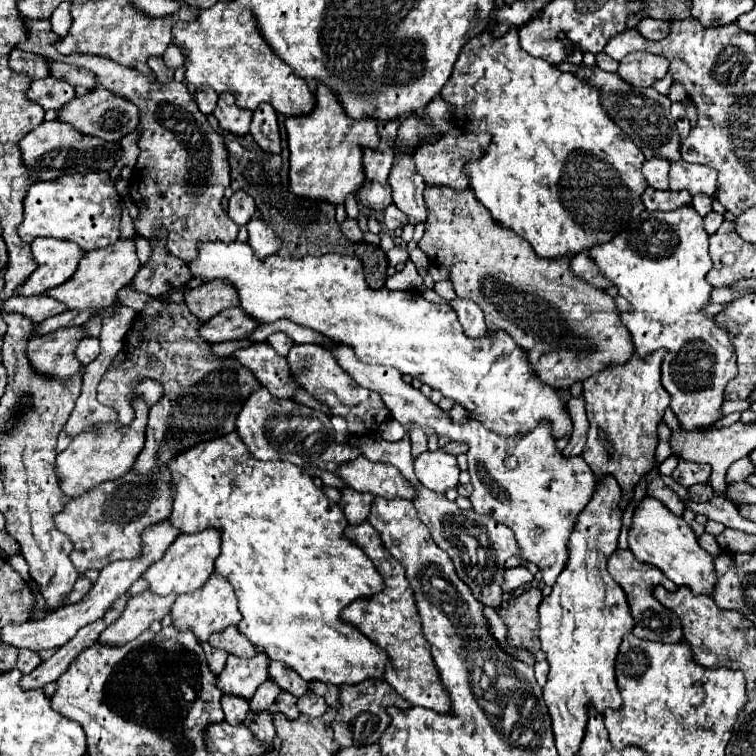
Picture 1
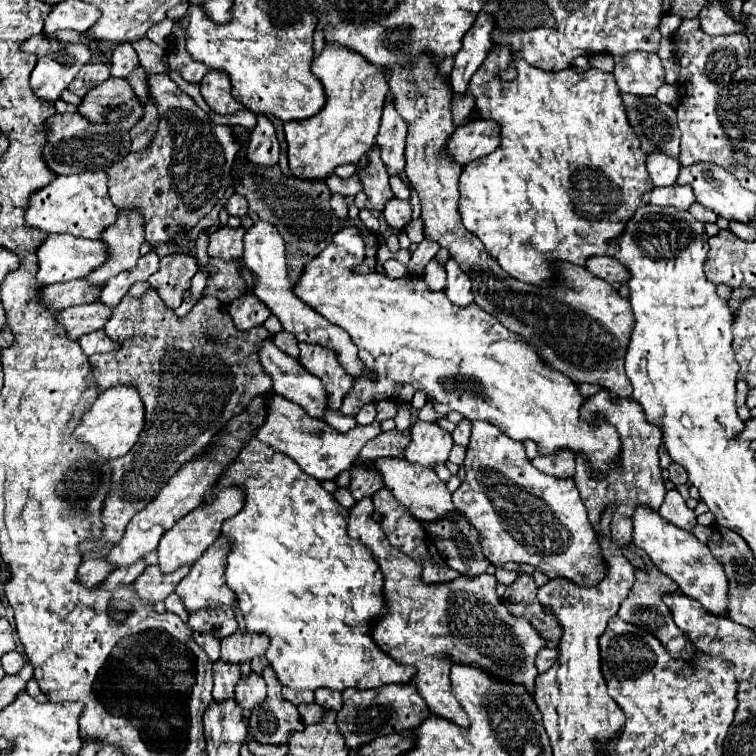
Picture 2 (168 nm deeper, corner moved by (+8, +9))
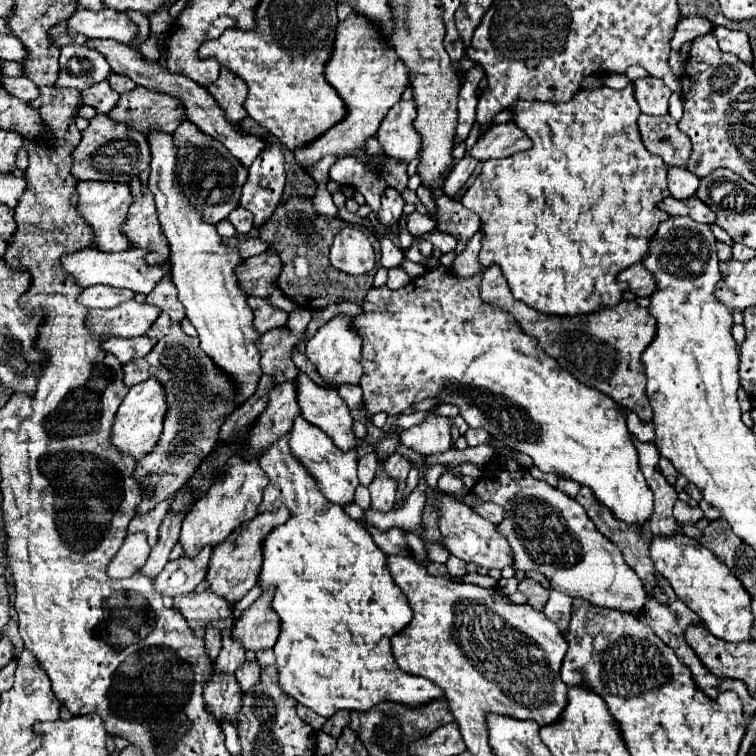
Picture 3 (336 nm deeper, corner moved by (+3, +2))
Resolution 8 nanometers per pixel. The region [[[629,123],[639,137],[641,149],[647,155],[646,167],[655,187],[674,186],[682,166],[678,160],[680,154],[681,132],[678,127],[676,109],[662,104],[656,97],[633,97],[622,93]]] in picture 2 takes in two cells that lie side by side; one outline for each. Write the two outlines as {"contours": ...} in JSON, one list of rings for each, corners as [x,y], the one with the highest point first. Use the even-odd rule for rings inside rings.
{"contours":[[[[622,93],[622,99],[641,149],[648,155],[657,152],[678,158],[681,132],[676,109],[662,104],[656,97],[633,97]]],[[[657,152],[647,155],[646,167],[655,187],[674,186],[682,170],[678,158]]]]}

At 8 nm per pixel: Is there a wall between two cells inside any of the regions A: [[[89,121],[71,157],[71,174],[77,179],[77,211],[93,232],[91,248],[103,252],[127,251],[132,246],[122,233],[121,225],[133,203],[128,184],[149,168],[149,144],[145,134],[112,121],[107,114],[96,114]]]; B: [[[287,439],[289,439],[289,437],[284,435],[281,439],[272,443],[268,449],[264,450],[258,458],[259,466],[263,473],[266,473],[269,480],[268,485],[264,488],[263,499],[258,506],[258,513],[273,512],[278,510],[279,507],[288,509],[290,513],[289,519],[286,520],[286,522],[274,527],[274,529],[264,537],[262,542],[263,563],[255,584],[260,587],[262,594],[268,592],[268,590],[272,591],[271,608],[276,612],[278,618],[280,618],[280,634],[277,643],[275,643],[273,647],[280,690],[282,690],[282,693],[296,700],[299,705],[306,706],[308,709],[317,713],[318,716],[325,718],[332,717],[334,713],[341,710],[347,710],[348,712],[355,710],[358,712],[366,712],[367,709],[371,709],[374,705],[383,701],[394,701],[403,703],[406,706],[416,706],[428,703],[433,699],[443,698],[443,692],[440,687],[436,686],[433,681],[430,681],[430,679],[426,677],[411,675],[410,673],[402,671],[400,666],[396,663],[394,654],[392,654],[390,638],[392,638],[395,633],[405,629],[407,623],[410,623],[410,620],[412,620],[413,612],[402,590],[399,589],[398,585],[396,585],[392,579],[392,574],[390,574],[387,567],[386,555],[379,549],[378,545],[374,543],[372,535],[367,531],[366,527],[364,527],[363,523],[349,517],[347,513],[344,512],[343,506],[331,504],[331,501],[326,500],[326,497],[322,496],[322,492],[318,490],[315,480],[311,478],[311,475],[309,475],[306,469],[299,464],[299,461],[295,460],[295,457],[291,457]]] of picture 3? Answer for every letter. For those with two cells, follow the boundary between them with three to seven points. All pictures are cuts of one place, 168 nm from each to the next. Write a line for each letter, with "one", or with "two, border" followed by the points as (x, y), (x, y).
A: two, border (77, 182), (79, 180), (91, 179), (112, 180), (127, 184)
B: one

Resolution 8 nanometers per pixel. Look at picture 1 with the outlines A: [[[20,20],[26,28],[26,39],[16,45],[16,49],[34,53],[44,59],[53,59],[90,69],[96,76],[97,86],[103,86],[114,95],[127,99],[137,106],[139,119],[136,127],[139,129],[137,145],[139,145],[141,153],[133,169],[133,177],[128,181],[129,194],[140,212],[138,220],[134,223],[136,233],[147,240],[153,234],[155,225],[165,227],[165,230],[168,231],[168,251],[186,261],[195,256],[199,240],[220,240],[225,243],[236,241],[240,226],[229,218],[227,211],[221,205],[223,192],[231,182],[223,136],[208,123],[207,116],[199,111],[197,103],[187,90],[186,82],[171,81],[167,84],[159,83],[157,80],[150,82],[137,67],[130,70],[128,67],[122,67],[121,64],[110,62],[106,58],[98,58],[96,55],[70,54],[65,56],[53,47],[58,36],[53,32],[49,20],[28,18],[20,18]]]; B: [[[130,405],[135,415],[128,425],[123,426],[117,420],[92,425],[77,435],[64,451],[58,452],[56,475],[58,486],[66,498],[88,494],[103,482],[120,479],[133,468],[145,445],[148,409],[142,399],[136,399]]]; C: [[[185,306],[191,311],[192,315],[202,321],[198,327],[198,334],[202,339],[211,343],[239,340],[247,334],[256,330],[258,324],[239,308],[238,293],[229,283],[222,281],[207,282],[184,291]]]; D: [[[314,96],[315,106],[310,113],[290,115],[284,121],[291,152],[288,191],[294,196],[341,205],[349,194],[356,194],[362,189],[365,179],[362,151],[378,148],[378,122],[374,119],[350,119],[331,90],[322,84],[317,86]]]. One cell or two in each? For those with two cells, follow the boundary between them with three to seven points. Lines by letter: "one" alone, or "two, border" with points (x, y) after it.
A: one
B: one
C: two, border (237, 306), (229, 306), (220, 310), (202, 322)
D: one

